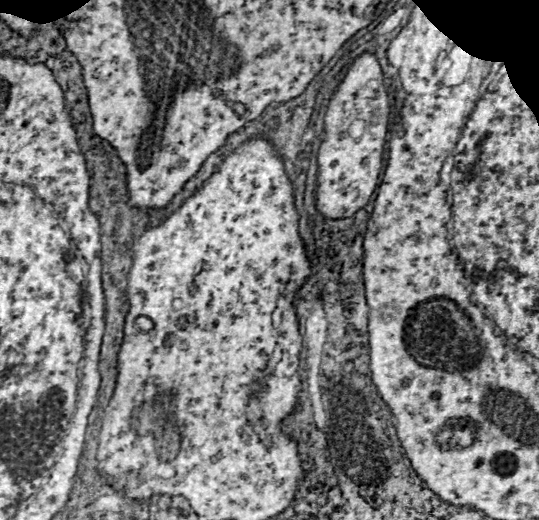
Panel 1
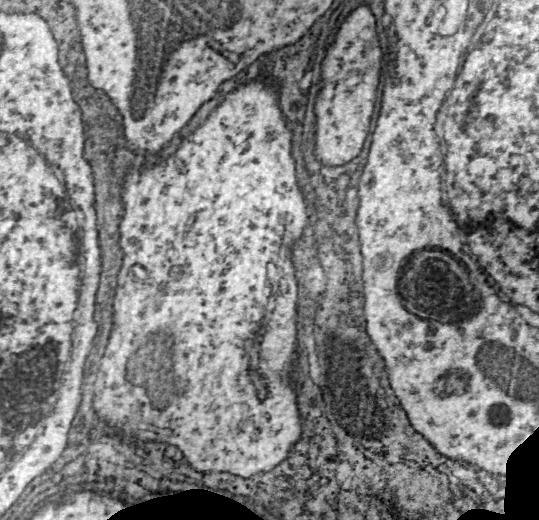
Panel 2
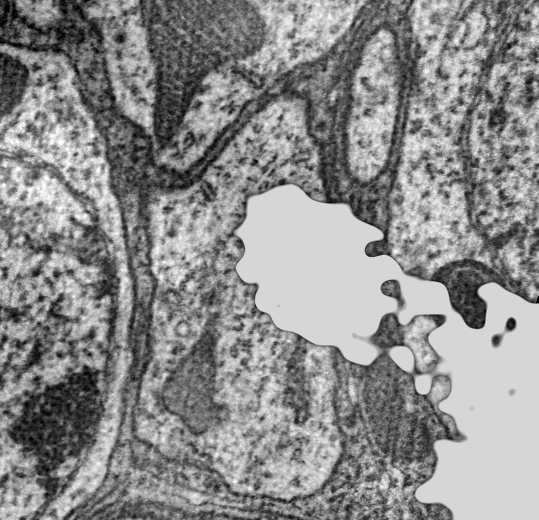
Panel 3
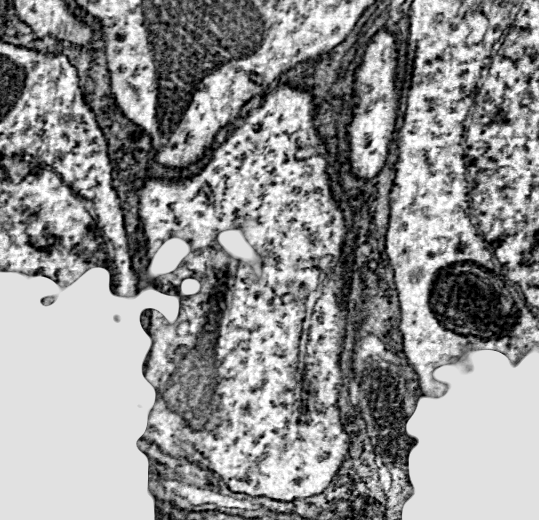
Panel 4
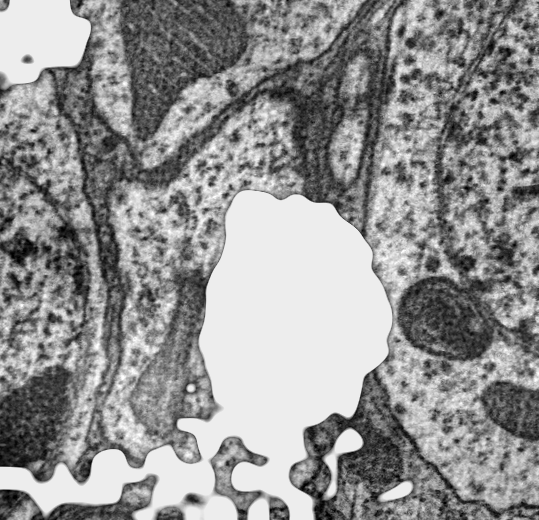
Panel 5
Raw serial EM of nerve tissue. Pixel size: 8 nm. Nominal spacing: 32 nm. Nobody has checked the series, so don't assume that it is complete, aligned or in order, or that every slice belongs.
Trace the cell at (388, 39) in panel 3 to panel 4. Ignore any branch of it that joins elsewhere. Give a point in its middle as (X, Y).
(374, 121)

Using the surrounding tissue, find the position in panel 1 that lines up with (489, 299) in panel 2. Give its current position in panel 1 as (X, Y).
(495, 349)

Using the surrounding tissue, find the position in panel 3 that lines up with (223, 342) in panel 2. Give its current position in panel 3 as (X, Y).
(258, 366)

